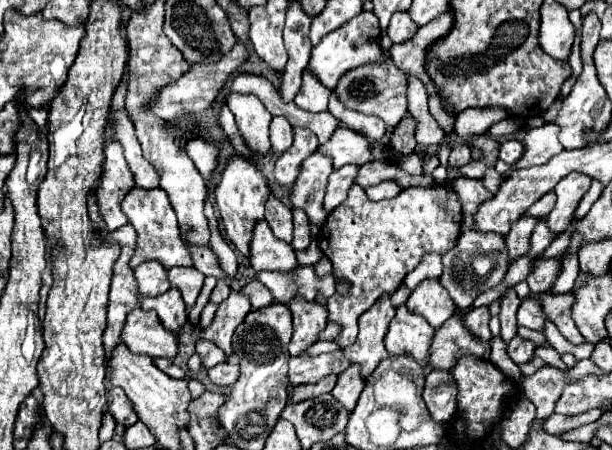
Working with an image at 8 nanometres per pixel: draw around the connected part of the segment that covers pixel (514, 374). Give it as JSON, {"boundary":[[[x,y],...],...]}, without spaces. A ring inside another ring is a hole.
{"boundary":[[[500,336],[492,337],[490,342],[491,354],[489,360],[508,378],[518,383],[521,378],[521,372],[519,366],[508,356],[505,342],[503,342]]]}

